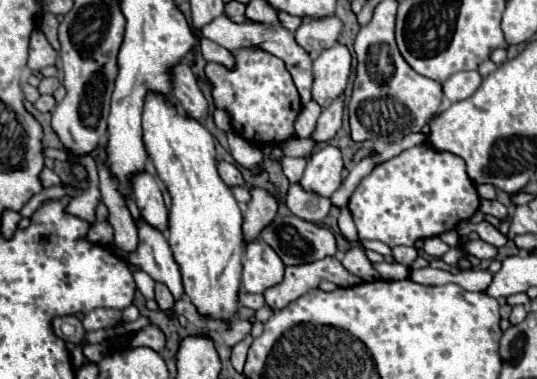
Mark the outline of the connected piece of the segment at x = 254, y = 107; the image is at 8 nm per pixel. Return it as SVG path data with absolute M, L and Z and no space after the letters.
M242 47L240 51L232 51L232 57L236 59L236 67L232 69L220 67L220 63L206 63L204 67L216 109L224 109L230 115L234 131L258 149L292 139L292 123L302 103L284 61L268 55L262 47Z

